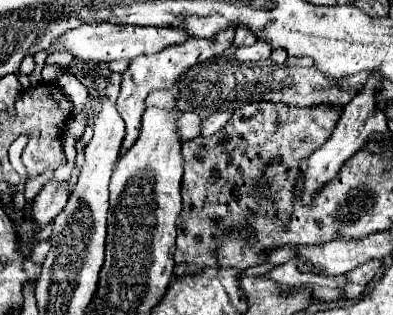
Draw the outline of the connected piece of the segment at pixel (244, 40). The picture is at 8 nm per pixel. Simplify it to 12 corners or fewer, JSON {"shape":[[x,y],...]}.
{"shape":[[244,25],[236,29],[234,45],[252,45],[258,37]]}

